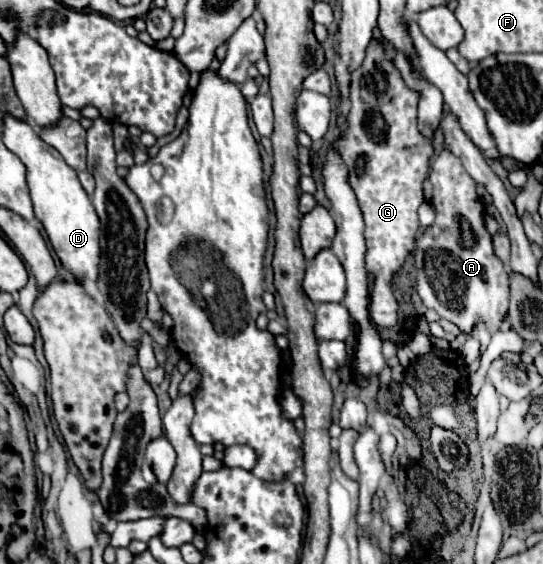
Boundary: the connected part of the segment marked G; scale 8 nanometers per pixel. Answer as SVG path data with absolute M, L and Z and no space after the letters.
M373 40L363 66L351 76L349 128L339 142L339 152L349 168L349 184L357 194L365 218L365 268L375 276L369 314L383 328L395 326L399 318L391 280L415 248L419 230L417 208L423 202L423 180L427 178L429 158L433 154L431 142L417 130L417 102L419 96L405 86L393 62L385 58L383 44Z

